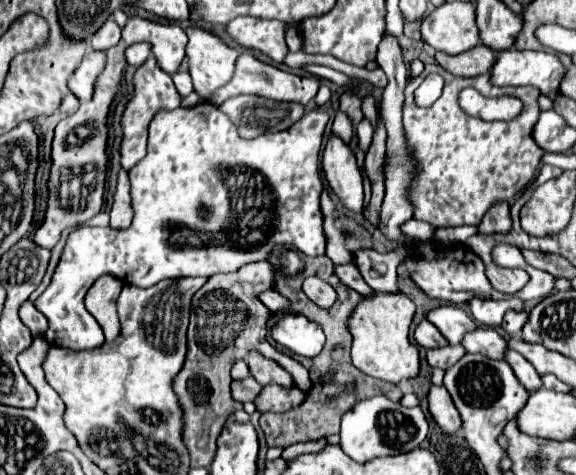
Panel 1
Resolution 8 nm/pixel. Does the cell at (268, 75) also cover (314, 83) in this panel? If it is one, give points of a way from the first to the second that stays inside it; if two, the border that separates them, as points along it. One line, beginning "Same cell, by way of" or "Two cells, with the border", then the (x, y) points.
Same cell, by way of (303, 94)

